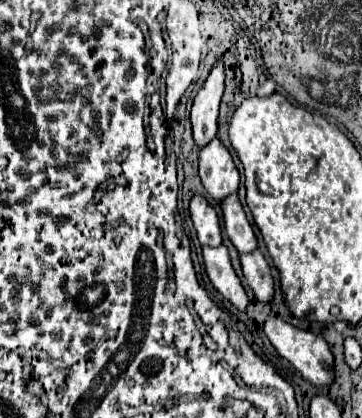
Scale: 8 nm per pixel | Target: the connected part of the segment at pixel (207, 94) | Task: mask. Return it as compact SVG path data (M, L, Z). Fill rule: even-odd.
M218 62L204 86L200 88L198 96L194 98L192 110L190 110L190 120L192 120L192 130L194 130L194 142L202 150L216 138L216 120L218 120L218 106L220 98L224 92L224 66Z

